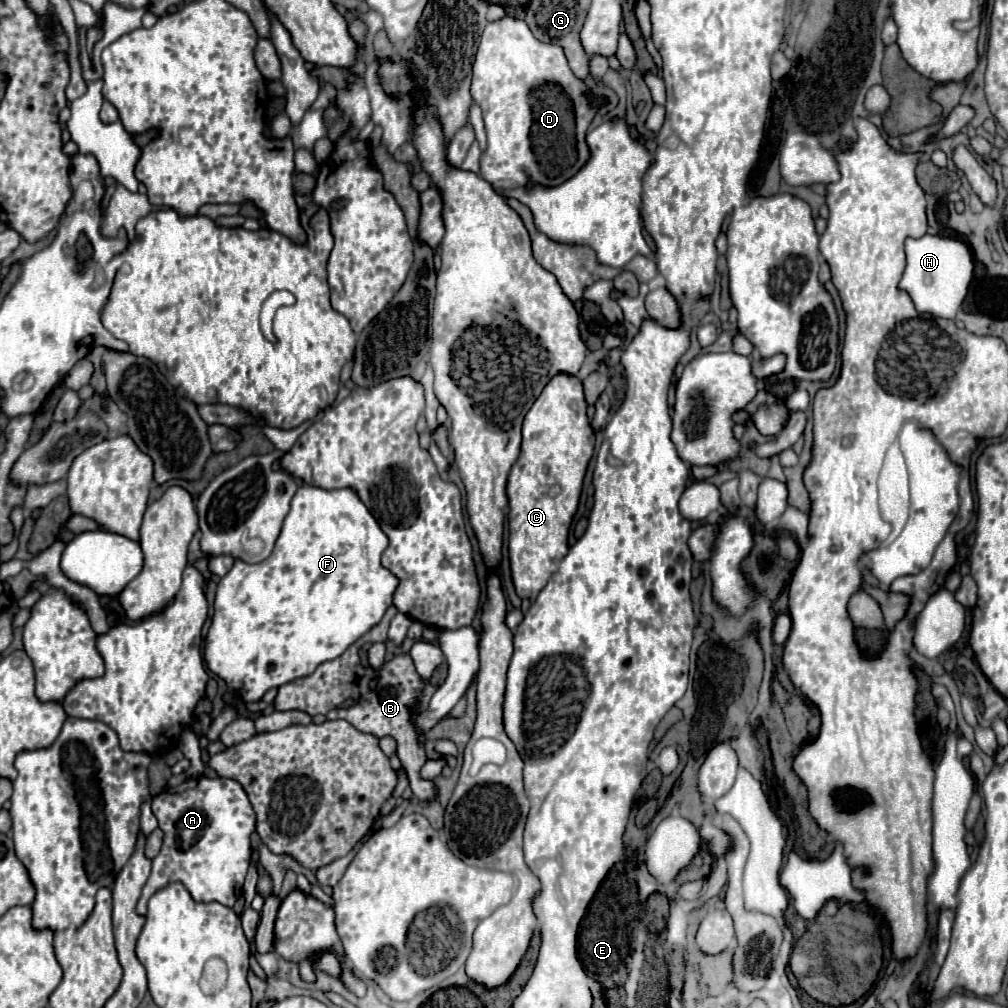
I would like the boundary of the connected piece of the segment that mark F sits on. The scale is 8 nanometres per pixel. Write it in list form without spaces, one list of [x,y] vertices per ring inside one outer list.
[[[303,484],[291,500],[291,510],[283,522],[281,534],[275,542],[271,556],[259,564],[245,564],[241,560],[235,560],[233,568],[219,580],[217,596],[215,596],[215,604],[213,604],[213,608],[215,608],[213,622],[211,622],[207,640],[205,640],[205,660],[207,660],[209,670],[213,674],[217,674],[227,684],[229,690],[239,694],[243,702],[259,702],[271,688],[279,688],[291,680],[305,678],[305,676],[313,674],[319,664],[339,658],[355,640],[359,640],[367,630],[371,630],[383,618],[385,610],[391,606],[391,596],[393,596],[399,580],[387,568],[381,566],[381,554],[385,548],[387,548],[387,536],[381,532],[379,524],[375,522],[371,512],[363,506],[363,502],[359,500],[359,496],[353,490],[349,490],[349,488],[323,490],[317,486]]]

